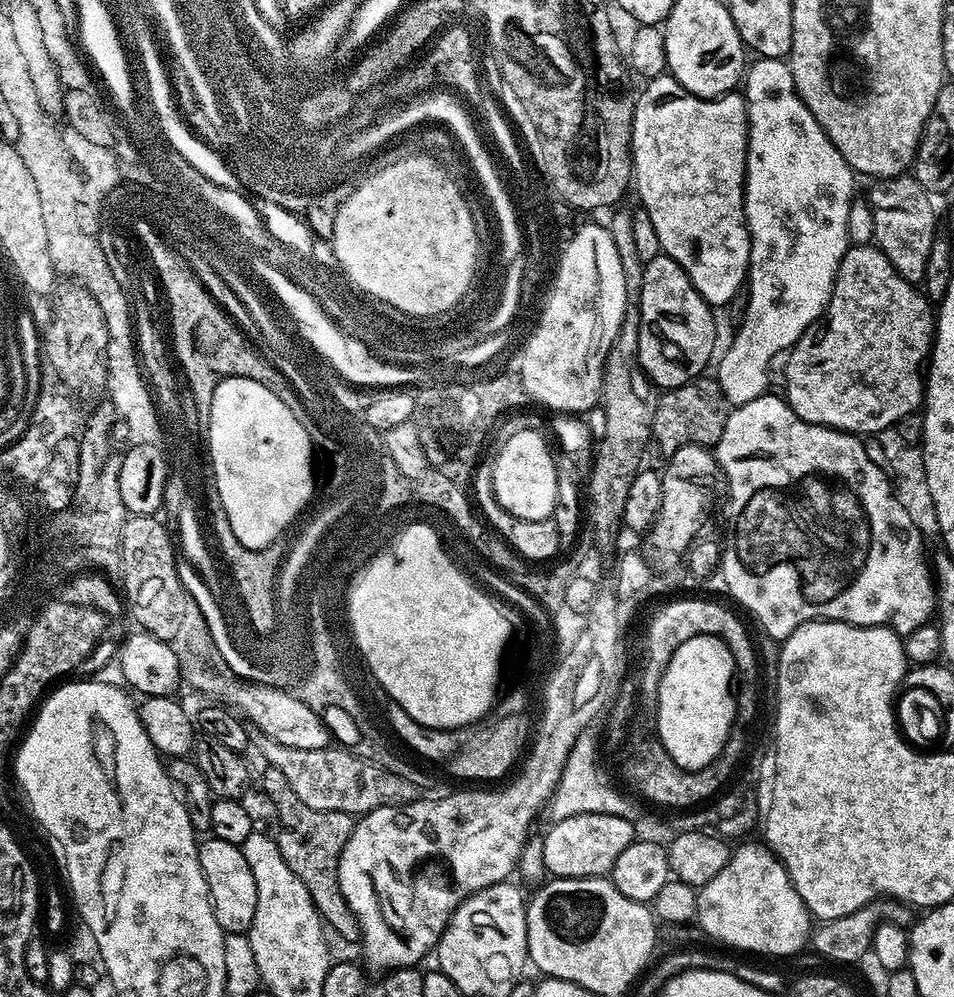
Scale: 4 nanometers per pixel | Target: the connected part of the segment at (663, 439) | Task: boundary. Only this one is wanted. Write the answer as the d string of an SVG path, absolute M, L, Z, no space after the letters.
M697 378L689 384L669 388L657 399L656 413L652 423L652 440L665 452L665 457L670 458L678 450L682 450L682 446L691 444L701 444L703 448L711 449L722 438L722 430L726 430L730 405L726 394L720 388L720 381L715 378L704 379Z

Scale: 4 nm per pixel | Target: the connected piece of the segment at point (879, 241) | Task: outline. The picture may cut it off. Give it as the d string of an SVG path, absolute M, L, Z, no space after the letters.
M915 175L892 176L888 180L873 183L868 192L872 203L872 232L876 235L875 247L880 248L886 258L898 270L902 278L919 285L924 278L926 262L930 258L930 246L937 239L936 212L932 209L933 197L916 181Z

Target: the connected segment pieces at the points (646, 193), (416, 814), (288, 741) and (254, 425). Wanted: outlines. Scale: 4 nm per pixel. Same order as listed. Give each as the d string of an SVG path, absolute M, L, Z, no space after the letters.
M671 74L656 76L643 85L644 93L635 97L636 109L632 119L632 175L634 192L640 195L642 210L654 222L654 230L658 234L658 242L663 255L674 258L682 270L690 278L690 282L702 294L707 304L726 306L734 298L738 289L745 287L750 258L750 238L748 223L744 221L744 178L748 175L748 107L744 105L743 95L739 91L727 92L714 100L703 100L701 96L690 94Z
M530 748L527 753L528 761L524 764L524 769L520 772L520 777L513 784L508 784L505 788L496 788L493 792L452 792L449 796L444 796L441 800L425 800L419 798L410 804L402 806L382 806L378 810L370 810L359 817L352 825L352 833L346 842L346 846L340 855L338 862L338 882L342 890L342 898L346 898L346 902L350 906L350 910L356 916L356 921L360 923L360 939L362 941L362 949L368 955L368 960L376 968L384 968L383 970L391 970L393 968L411 968L419 965L420 959L424 955L431 953L435 949L436 944L440 941L440 936L446 930L446 926L450 922L452 912L466 898L470 898L478 890L486 890L495 884L503 884L509 879L510 874L513 875L517 871L519 856L522 854L523 844L529 838L533 831L532 823L536 820L536 815L540 811L545 811L546 805L551 801L557 782L564 772L564 752L552 752L552 756L548 756L548 752L544 752L544 756L540 756L540 748Z
M196 668L189 676L187 673L186 680L187 683L189 680L198 691L213 696L216 699L213 701L223 701L229 709L239 713L253 729L257 728L255 731L259 735L268 736L282 746L290 746L294 750L322 750L329 747L328 728L324 725L325 717L315 707L312 709L307 704L307 699L281 687L270 688L265 684L250 684L235 679L231 675L223 675L219 676L216 672L207 672L204 668Z
M234 376L217 382L210 405L208 459L212 461L213 477L226 517L242 546L256 551L270 547L301 515L298 510L298 464L314 464L312 448L313 436L306 432L304 423L262 382Z

